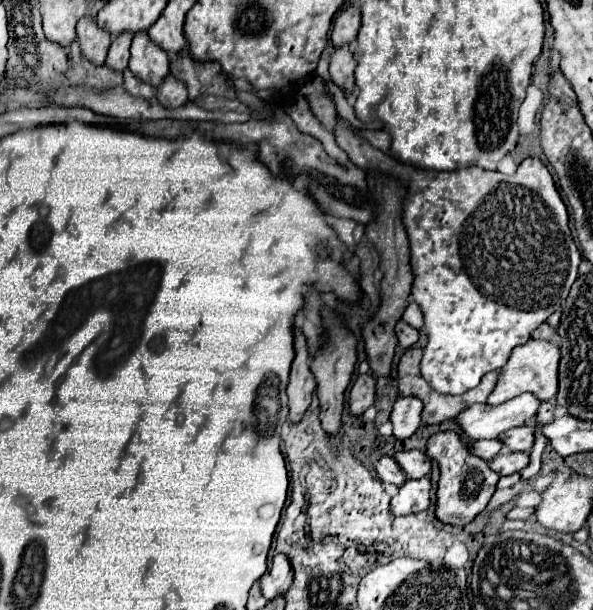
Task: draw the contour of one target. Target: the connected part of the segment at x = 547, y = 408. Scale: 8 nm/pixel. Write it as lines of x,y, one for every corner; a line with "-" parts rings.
542,402
537,413
537,426
535,433
542,433
542,425
554,420
554,407
549,402

